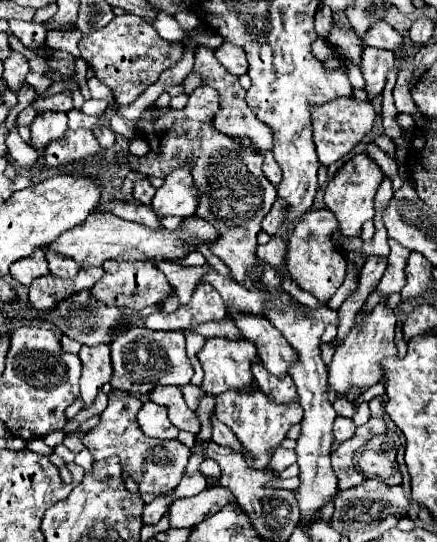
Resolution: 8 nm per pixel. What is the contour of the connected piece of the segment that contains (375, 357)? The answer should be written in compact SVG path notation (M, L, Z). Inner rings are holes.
M381 301L367 319L361 319L361 315L357 315L351 333L339 343L339 347L333 355L333 361L329 365L329 387L331 387L331 391L339 393L339 397L333 401L337 415L341 415L341 417L355 415L357 405L355 405L355 401L347 399L347 391L351 387L373 387L375 383L379 383L383 379L381 361L397 355L397 347L393 343L395 323L397 323L397 319L395 319L393 311L385 307L385 301Z

